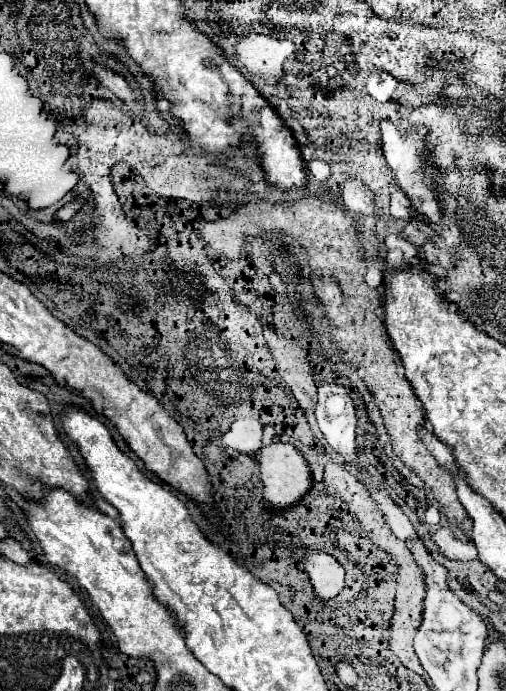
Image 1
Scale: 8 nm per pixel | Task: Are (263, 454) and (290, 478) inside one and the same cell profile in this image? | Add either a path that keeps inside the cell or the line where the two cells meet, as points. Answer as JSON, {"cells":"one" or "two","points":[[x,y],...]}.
{"cells":"one","points":[[277,468]]}

